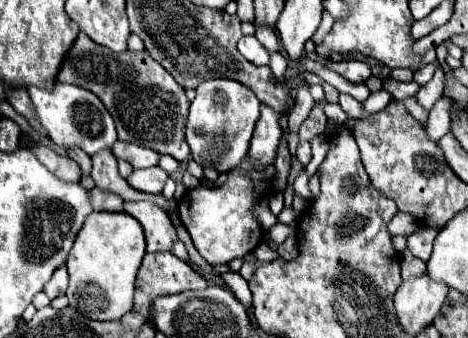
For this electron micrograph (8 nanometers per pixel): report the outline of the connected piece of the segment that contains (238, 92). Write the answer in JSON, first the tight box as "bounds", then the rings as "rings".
{"bounds":[186,79,260,173],"rings":[[[208,79],[196,87],[196,97],[190,103],[190,115],[186,123],[186,141],[192,149],[192,159],[202,167],[214,167],[218,173],[236,169],[248,153],[250,137],[254,133],[254,125],[260,117],[260,101],[248,85],[242,85],[232,79]]]}

